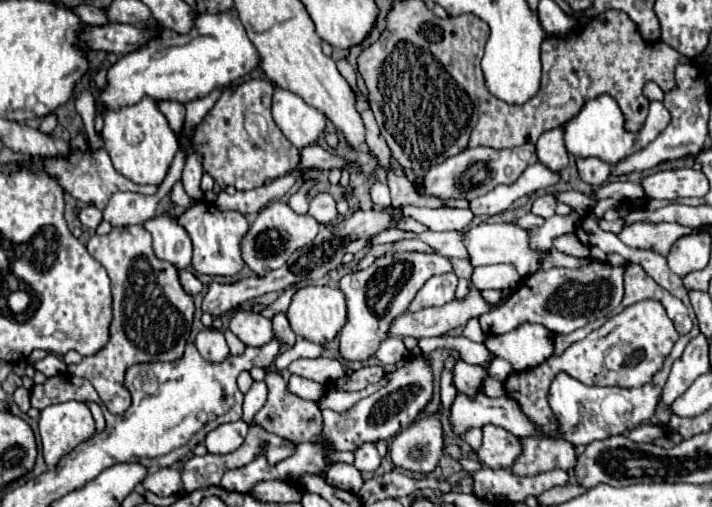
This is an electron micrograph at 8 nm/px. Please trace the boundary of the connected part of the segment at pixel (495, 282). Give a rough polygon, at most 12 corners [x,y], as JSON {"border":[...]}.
{"border":[[512,264],[480,266],[472,274],[478,290],[512,290],[520,274]]}

